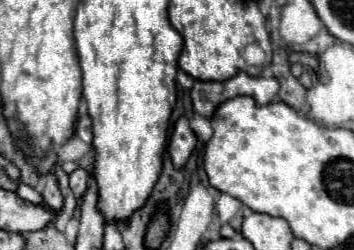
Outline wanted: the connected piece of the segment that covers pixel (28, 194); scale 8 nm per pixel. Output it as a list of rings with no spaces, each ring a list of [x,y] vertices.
[[[19,184],[19,190],[17,190],[17,194],[19,194],[19,196],[23,196],[27,202],[33,202],[33,204],[41,204],[41,202],[43,202],[41,194],[39,194],[35,188],[31,188],[31,186],[25,186],[25,184]]]

